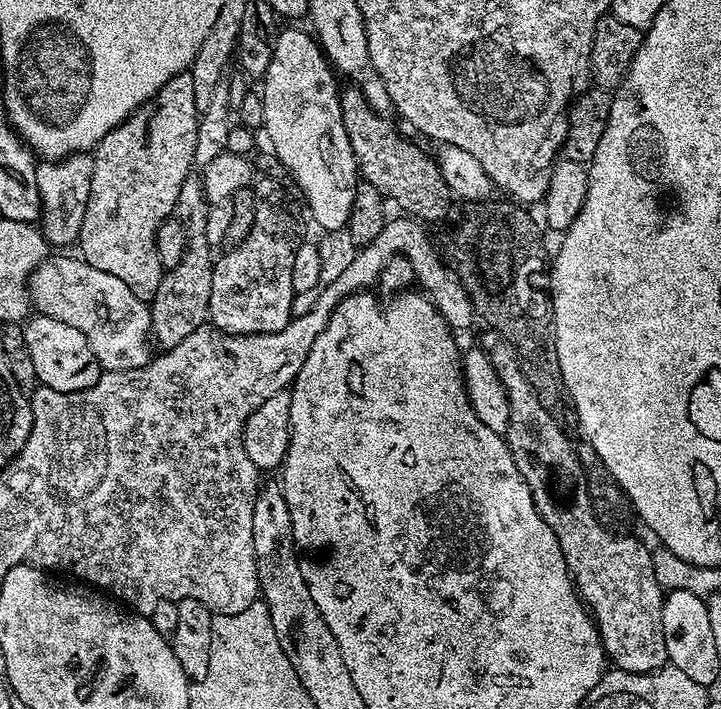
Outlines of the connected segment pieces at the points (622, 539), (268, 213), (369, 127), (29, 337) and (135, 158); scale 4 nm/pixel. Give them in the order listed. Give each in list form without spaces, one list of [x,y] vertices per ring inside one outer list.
[[[496,332],[485,333],[484,353],[496,368],[510,406],[508,448],[518,466],[518,474],[530,486],[538,514],[554,530],[562,546],[572,583],[600,630],[605,657],[630,674],[657,672],[668,664],[666,638],[662,634],[666,592],[655,578],[653,549],[632,536],[615,536],[608,529],[611,527],[602,522],[588,492],[588,479],[576,453],[577,445],[572,444],[550,409],[538,402],[516,357],[516,349]]]
[[[260,178],[255,181],[254,191],[254,227],[250,229],[250,234],[246,234],[246,242],[242,242],[236,248],[227,249],[223,254],[224,257],[217,259],[212,265],[212,281],[210,282],[210,306],[208,307],[208,320],[211,327],[218,328],[222,332],[228,333],[230,336],[253,336],[254,334],[274,334],[278,330],[282,330],[288,323],[292,321],[291,300],[295,298],[294,281],[290,279],[290,270],[294,270],[294,254],[298,250],[298,246],[302,242],[300,236],[300,224],[296,221],[294,213],[288,209],[288,192],[284,189],[285,185],[281,181]]]
[[[348,86],[341,91],[340,109],[363,183],[374,186],[374,190],[383,194],[385,201],[392,203],[393,200],[401,213],[417,221],[444,220],[451,214],[453,192],[443,180],[440,167],[431,155],[428,157],[406,137],[399,136],[395,126],[388,121],[389,117],[374,111],[359,88]]]
[[[39,314],[33,315],[23,329],[24,341],[30,350],[30,362],[34,362],[37,381],[43,387],[59,392],[81,392],[98,382],[102,369],[82,330],[74,330],[74,326],[66,326],[66,322]]]
[[[191,71],[180,72],[173,80],[166,82],[166,86],[162,86],[162,90],[155,92],[151,100],[147,100],[141,108],[136,109],[131,116],[127,116],[117,128],[110,130],[110,134],[106,134],[106,138],[102,138],[94,149],[94,155],[92,156],[94,170],[90,178],[90,198],[86,202],[86,218],[82,218],[82,230],[80,231],[80,239],[78,241],[78,252],[87,264],[94,266],[94,270],[102,270],[106,274],[114,274],[114,278],[119,278],[120,281],[126,282],[126,286],[130,286],[130,290],[133,294],[136,295],[139,300],[145,302],[151,301],[166,271],[158,258],[158,250],[156,249],[158,226],[162,226],[162,222],[169,219],[169,217],[175,213],[180,188],[193,175],[192,168],[194,169],[194,165],[196,164],[199,125],[200,117],[196,107],[196,99],[194,98],[194,84],[192,82]]]

